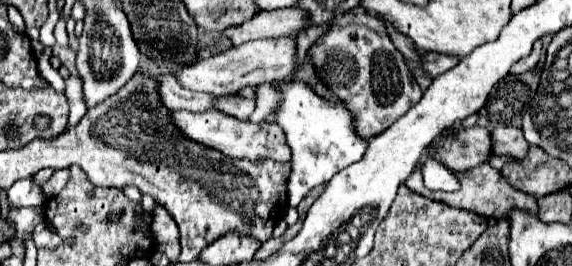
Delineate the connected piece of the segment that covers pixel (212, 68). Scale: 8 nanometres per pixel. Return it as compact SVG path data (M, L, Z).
M271 38L271 40L255 40L245 42L237 48L229 48L217 56L197 60L183 70L175 70L175 80L189 90L207 92L213 96L229 96L237 94L245 86L259 86L263 82L283 80L293 72L295 66L295 38Z

